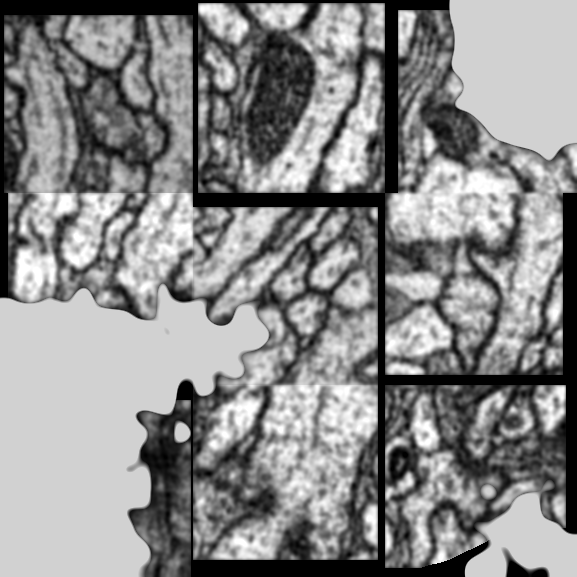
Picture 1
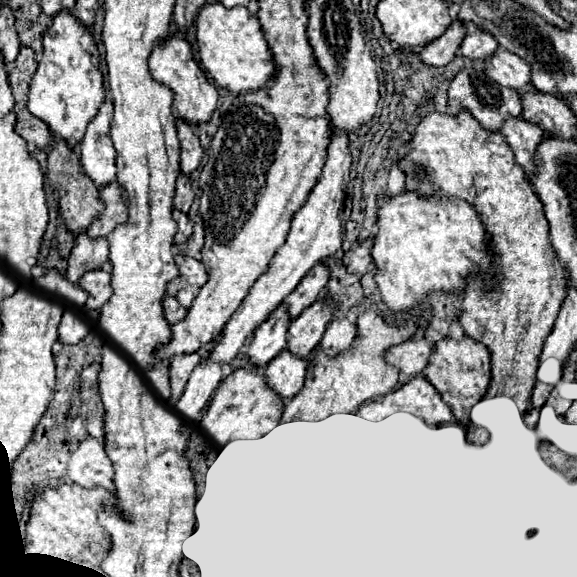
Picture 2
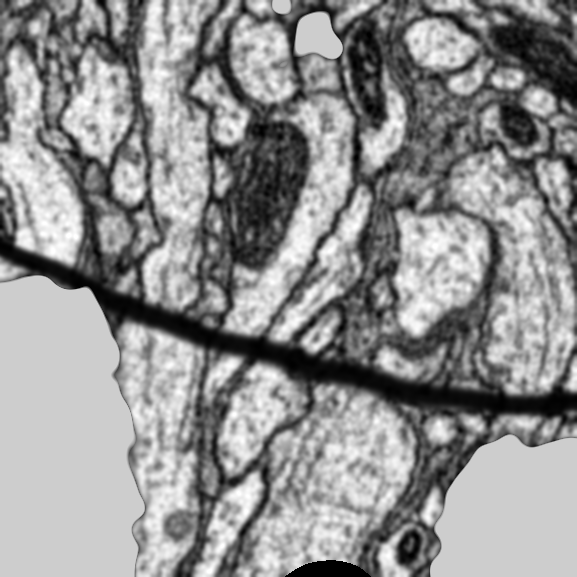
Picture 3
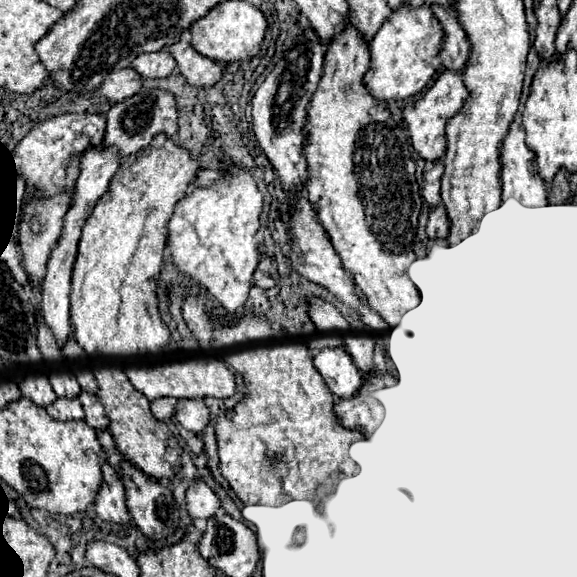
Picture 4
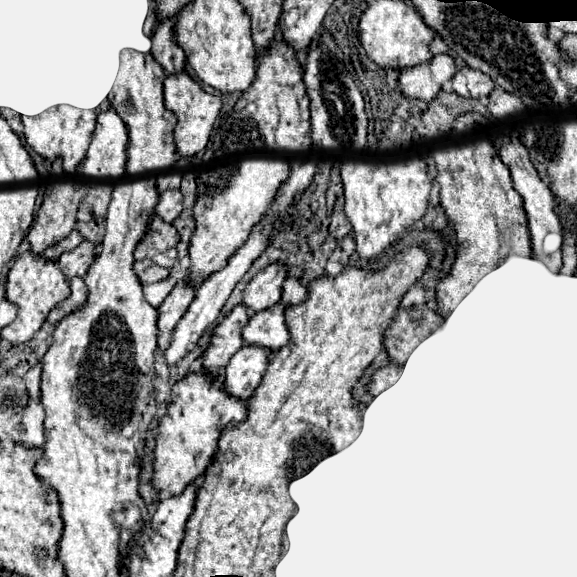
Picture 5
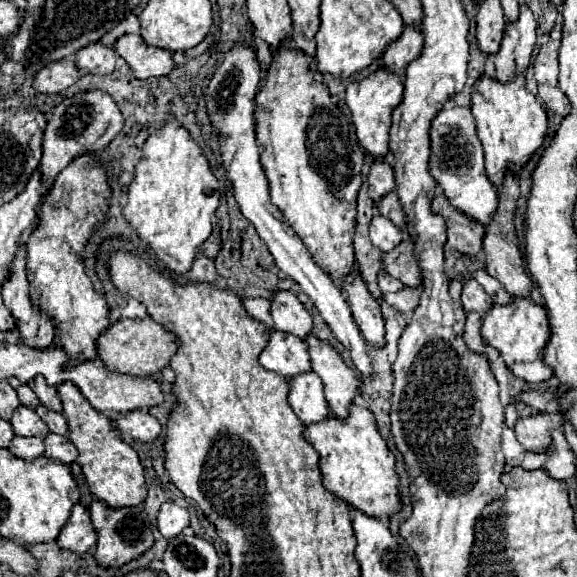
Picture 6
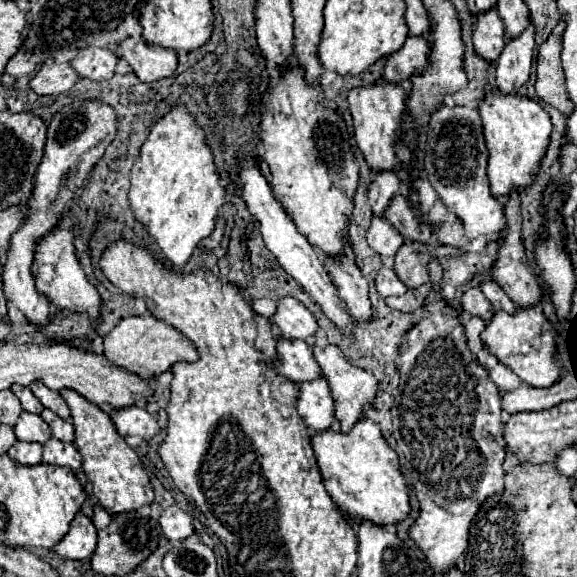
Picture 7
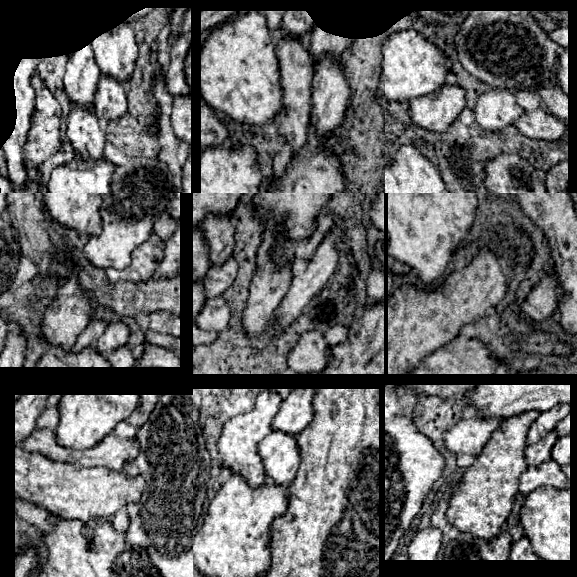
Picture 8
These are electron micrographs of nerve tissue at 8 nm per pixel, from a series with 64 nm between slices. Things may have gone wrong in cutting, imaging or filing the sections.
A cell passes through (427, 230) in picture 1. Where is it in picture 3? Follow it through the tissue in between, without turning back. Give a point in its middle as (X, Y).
(444, 261)

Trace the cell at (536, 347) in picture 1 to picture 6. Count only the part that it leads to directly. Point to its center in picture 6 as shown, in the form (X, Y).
(62, 451)

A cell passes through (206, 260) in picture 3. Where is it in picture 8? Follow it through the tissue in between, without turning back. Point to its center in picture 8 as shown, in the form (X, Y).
(218, 279)

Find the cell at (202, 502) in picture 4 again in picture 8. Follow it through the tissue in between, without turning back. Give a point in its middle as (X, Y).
(425, 547)

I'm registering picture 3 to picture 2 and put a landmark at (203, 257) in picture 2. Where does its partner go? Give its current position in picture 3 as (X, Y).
(231, 281)

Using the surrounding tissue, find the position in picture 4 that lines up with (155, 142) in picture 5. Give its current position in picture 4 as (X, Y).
(465, 157)

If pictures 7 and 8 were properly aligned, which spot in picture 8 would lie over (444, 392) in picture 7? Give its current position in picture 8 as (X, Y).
(180, 447)

